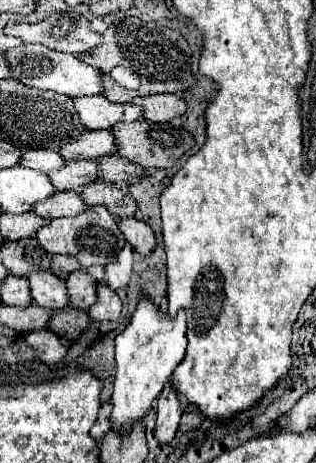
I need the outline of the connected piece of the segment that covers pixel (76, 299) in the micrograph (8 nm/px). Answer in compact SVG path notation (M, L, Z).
M78 269L76 273L70 273L66 279L68 293L70 293L70 305L78 309L88 309L90 305L96 303L96 281L84 271Z

